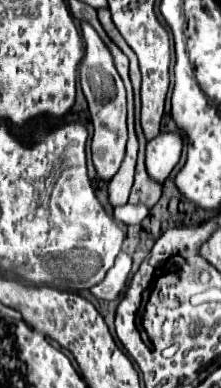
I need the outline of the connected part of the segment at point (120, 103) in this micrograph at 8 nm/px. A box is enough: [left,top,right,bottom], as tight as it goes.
[80,21,126,179]

